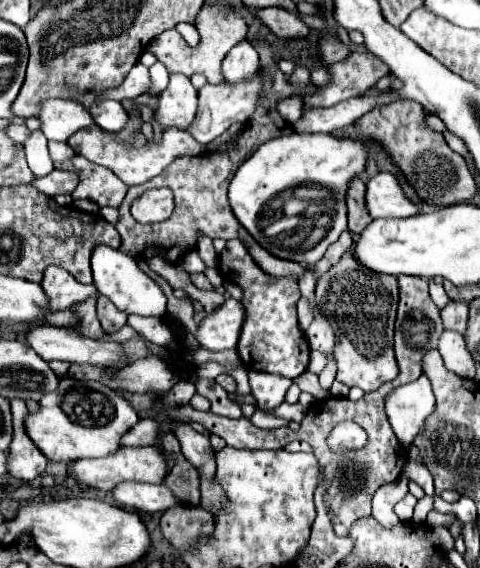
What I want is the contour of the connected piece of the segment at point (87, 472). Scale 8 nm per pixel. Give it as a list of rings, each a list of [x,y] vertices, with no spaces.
[[[156,445],[152,447],[122,447],[118,453],[102,459],[78,459],[72,463],[72,477],[78,483],[92,485],[102,491],[112,491],[122,481],[138,481],[138,483],[164,483],[168,473],[168,463],[164,451]]]

